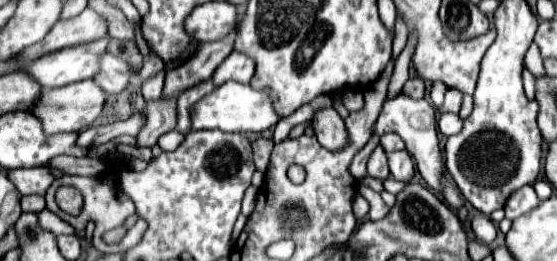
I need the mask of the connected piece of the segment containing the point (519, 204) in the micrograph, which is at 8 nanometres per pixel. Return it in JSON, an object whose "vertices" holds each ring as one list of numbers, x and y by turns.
{"vertices":[[529,186,529,188,519,188,517,192,513,192,513,196,511,196,511,198,507,200,507,204,505,204,505,218,515,220,515,218,527,214,529,210,537,208,539,202,541,202,541,200,537,198,533,186]]}

